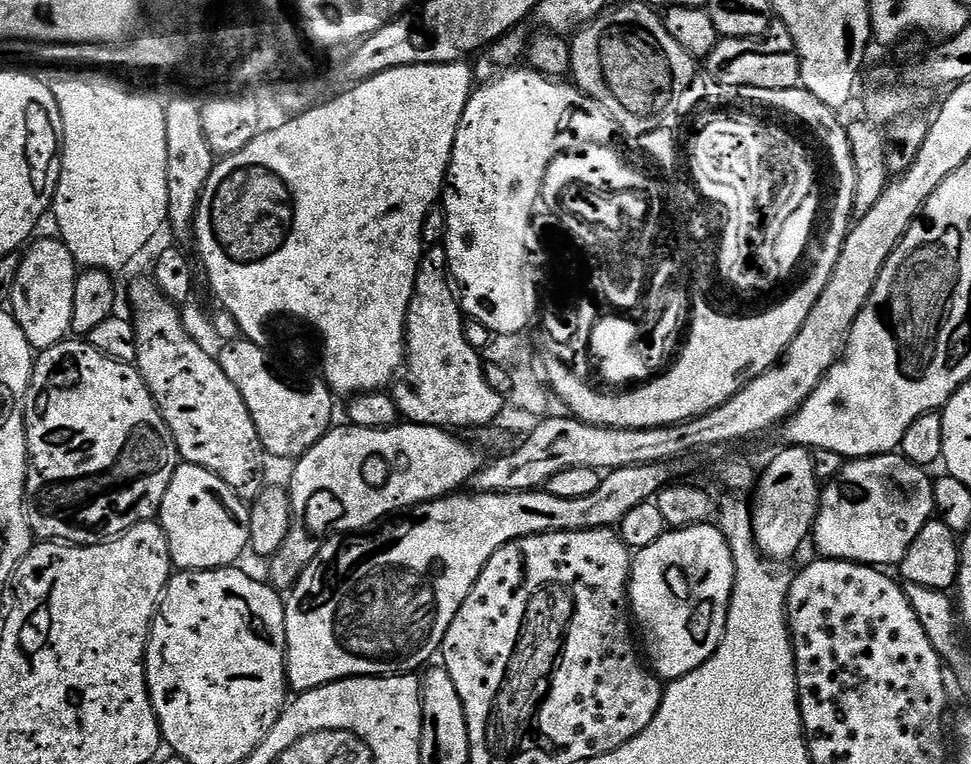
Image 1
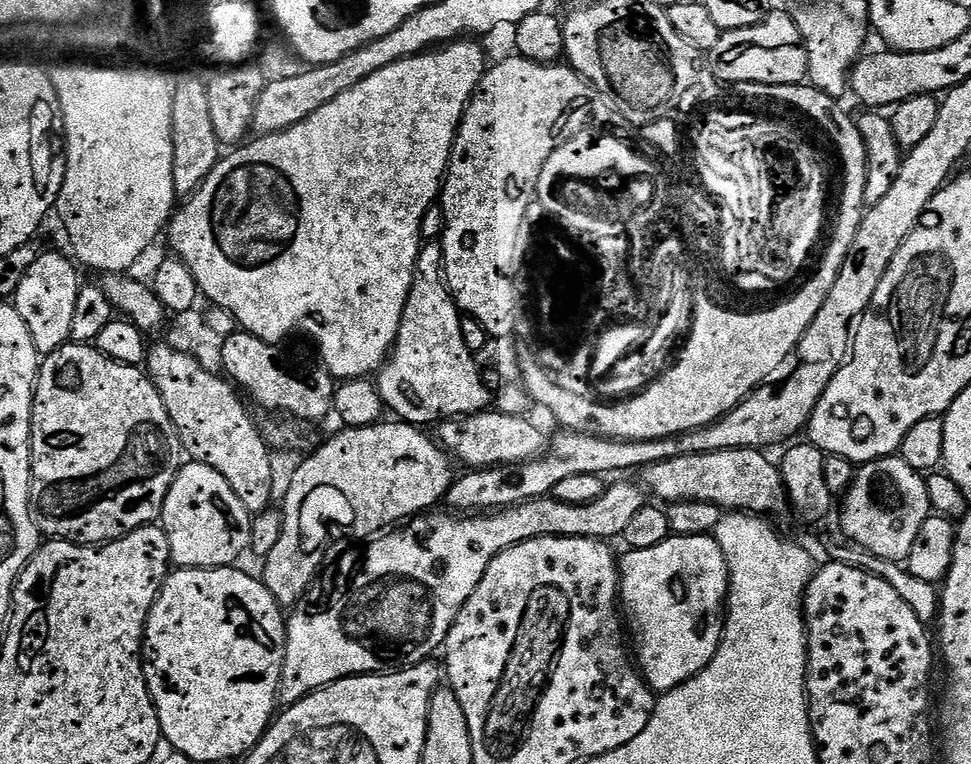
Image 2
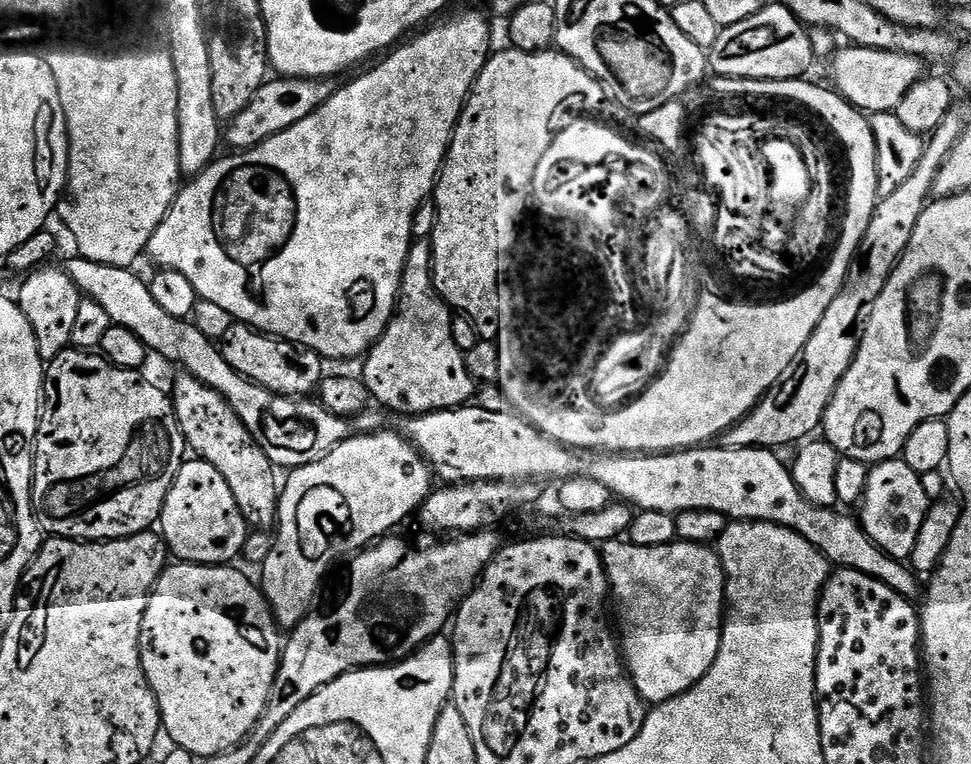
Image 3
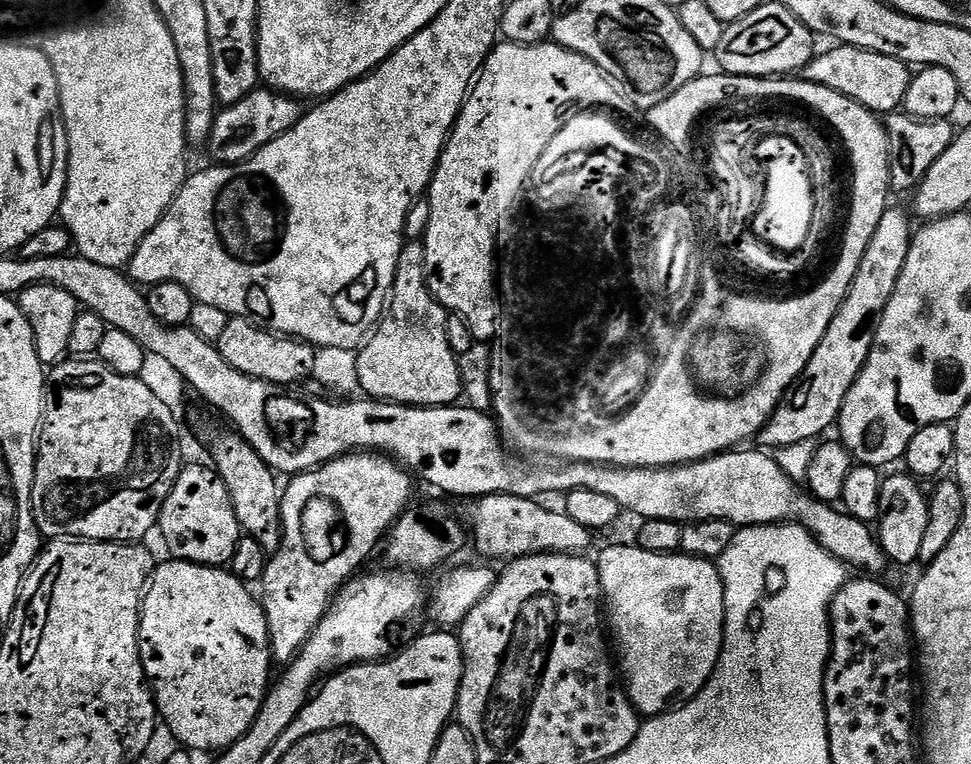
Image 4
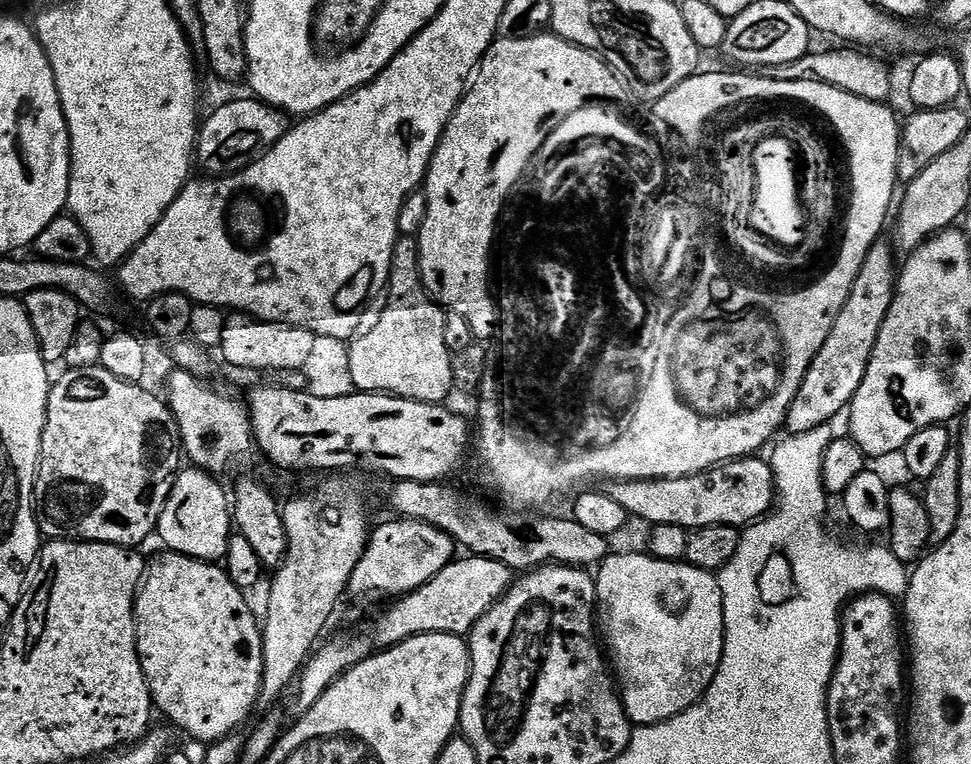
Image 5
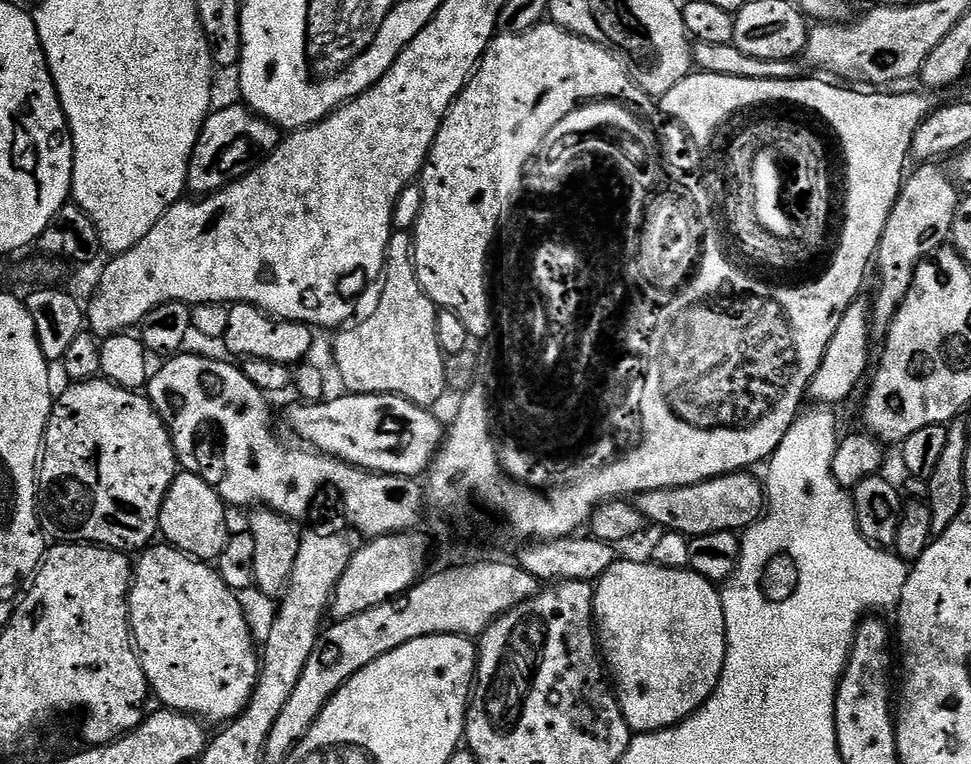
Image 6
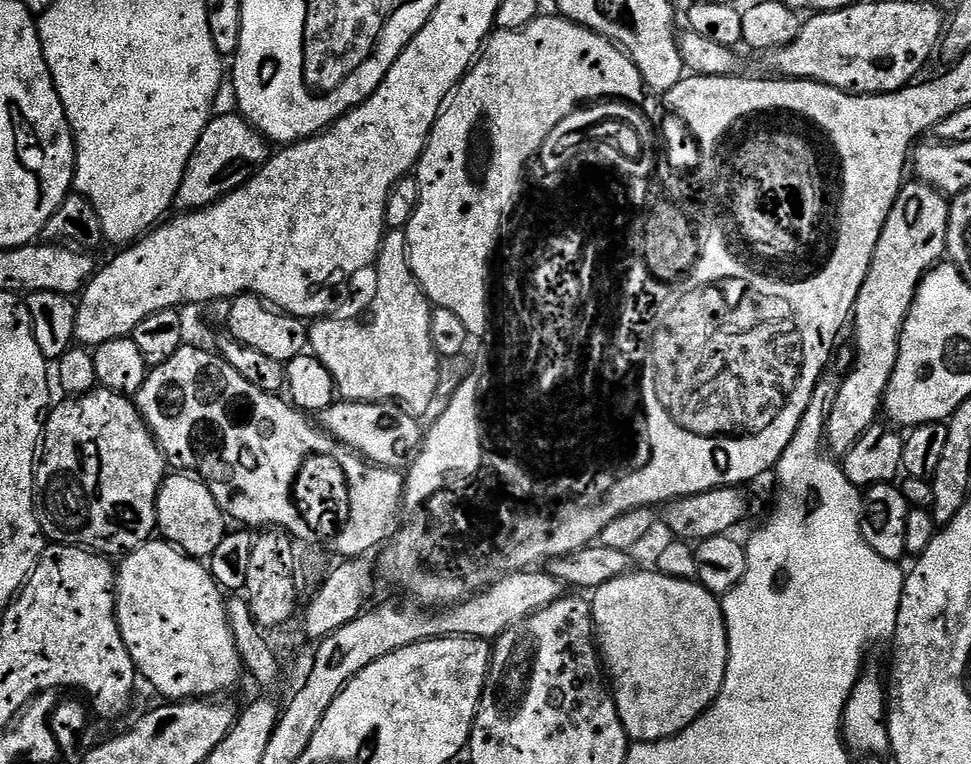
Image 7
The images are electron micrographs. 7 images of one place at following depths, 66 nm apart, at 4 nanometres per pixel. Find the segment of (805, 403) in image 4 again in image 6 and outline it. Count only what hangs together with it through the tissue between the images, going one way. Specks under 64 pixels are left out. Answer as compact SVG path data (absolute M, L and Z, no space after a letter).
M857 298L846 314L842 314L842 322L838 322L838 330L834 330L834 338L830 338L830 346L826 346L826 354L822 354L822 362L808 387L808 396L817 404L836 406L842 403L855 390L867 370L869 373L872 343L872 310L867 299Z

